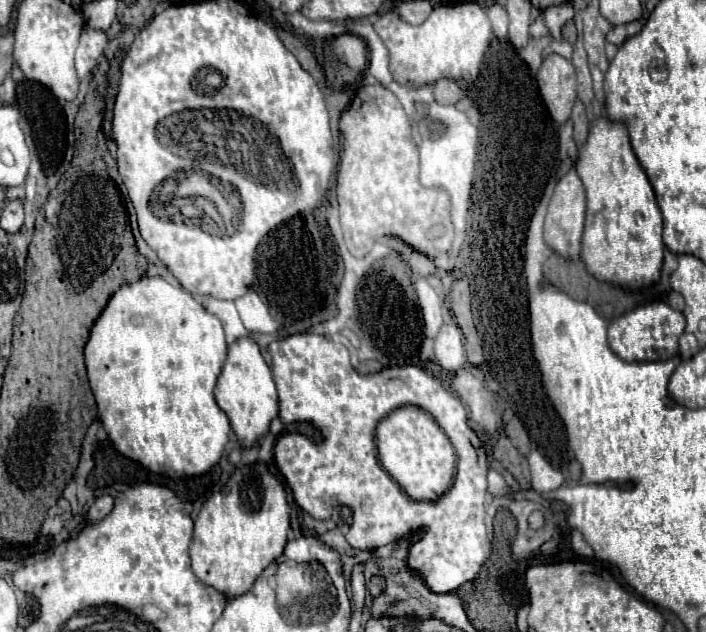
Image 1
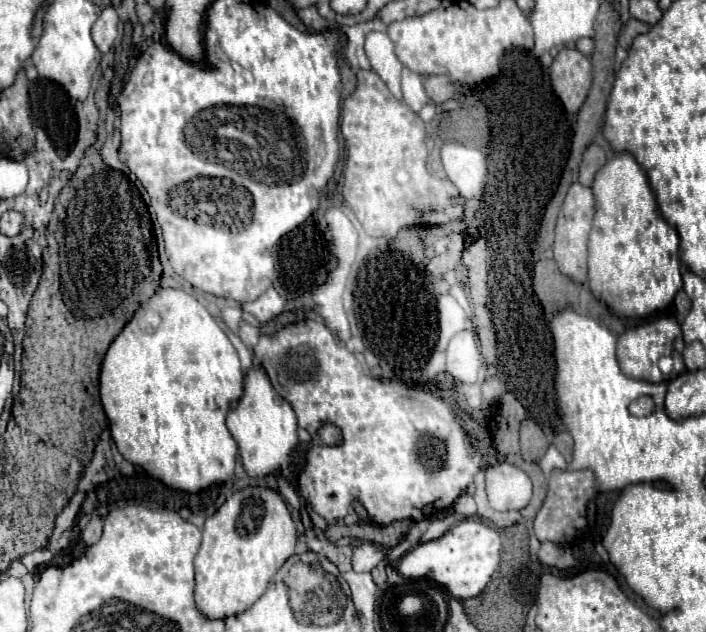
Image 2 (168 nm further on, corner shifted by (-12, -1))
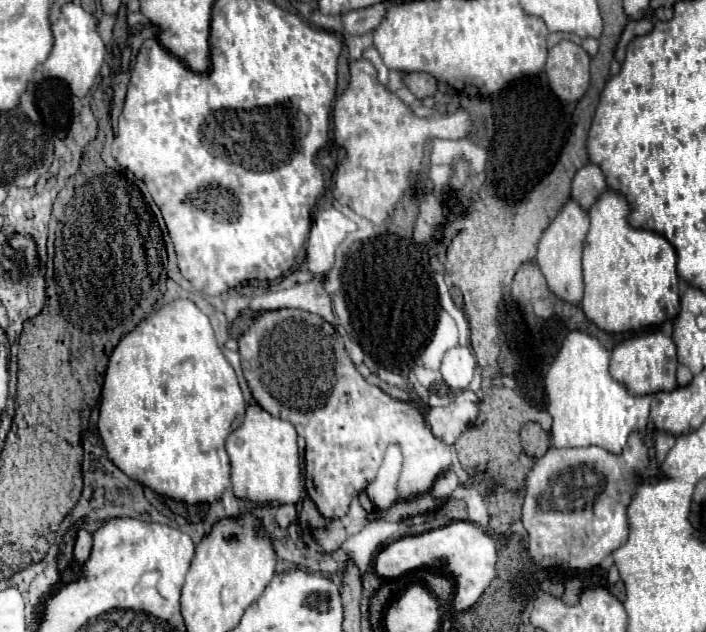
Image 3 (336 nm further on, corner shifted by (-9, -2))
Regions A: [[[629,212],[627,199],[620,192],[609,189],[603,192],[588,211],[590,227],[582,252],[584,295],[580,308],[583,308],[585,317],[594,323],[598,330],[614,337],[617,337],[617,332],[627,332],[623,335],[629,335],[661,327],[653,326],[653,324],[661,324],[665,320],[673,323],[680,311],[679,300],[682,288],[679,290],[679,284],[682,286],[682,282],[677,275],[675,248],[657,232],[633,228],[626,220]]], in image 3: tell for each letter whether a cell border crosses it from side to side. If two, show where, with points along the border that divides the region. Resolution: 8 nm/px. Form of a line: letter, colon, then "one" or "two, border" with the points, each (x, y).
A: one

